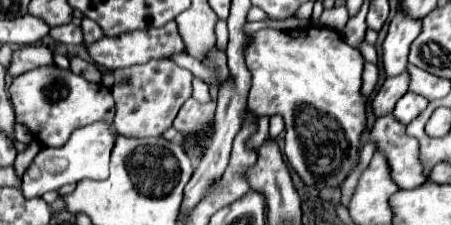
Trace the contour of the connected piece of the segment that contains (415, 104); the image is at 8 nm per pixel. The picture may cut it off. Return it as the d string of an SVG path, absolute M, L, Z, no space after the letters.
M403 94L399 98L399 102L395 104L395 110L393 110L393 116L397 122L401 124L409 124L413 118L417 118L419 112L423 112L427 106L427 100L423 96L417 96L417 94Z

